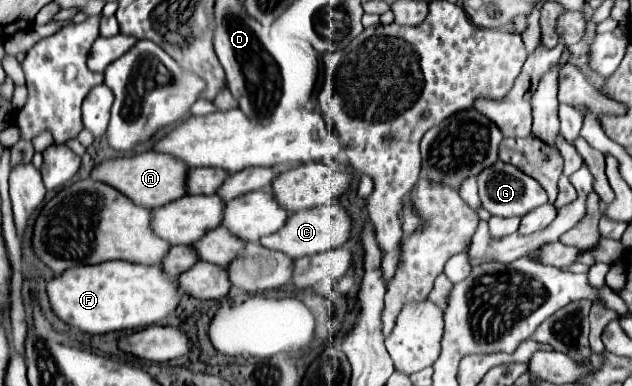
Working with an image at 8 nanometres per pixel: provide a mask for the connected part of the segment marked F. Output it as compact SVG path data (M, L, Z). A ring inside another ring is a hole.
M120 260L68 268L46 284L46 294L52 312L62 322L88 334L146 328L166 318L178 306L178 288L162 276L162 268Z

